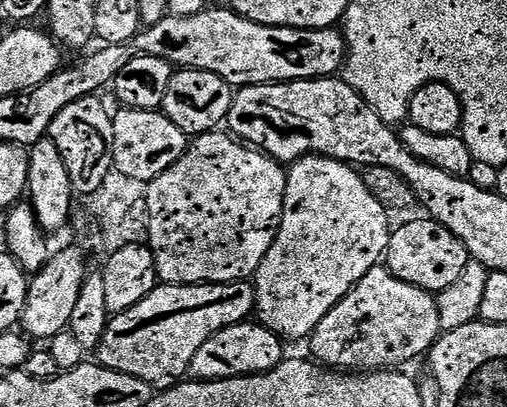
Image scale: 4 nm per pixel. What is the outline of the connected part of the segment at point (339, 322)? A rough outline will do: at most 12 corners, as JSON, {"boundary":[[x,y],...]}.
{"boundary":[[373,267],[308,340],[323,367],[405,368],[438,300]]}

